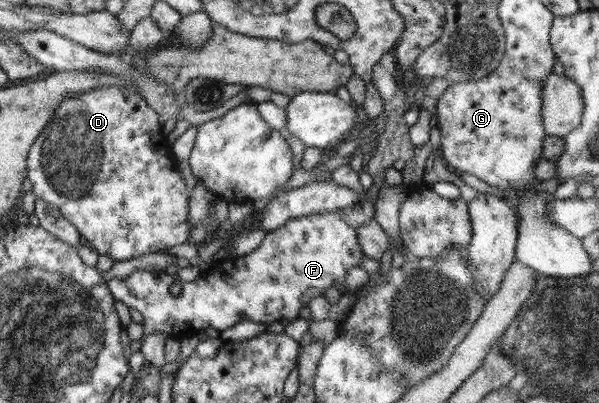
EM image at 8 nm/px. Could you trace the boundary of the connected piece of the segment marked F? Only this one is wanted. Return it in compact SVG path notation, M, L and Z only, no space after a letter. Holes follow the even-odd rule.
M339 208L338 210L334 210L332 212L319 212L318 214L310 214L310 216L302 216L287 220L287 222L283 226L280 226L280 228L274 231L268 231L266 237L264 237L263 241L260 243L260 246L255 248L252 252L250 252L250 254L241 257L221 255L212 261L209 272L199 274L198 278L195 278L190 282L179 280L176 274L170 275L162 269L151 271L139 269L138 271L133 271L125 280L117 277L110 279L107 282L107 287L110 289L110 292L115 300L119 300L122 304L125 304L128 307L135 308L138 312L140 312L140 314L142 314L143 323L141 325L143 326L143 337L140 339L141 342L145 336L152 333L165 333L168 336L170 334L180 334L180 332L184 332L184 334L187 335L196 333L200 329L208 327L215 328L217 331L221 332L226 330L226 328L234 326L234 324L236 324L239 320L243 321L246 319L250 319L252 322L256 323L270 324L276 321L284 321L287 323L299 317L298 313L300 312L300 308L309 306L311 298L323 296L327 288L334 286L334 282L344 282L344 275L346 274L346 271L353 266L357 266L358 262L360 262L360 258L365 255L362 252L361 244L358 242L358 228L354 229L345 222L347 214L344 214L344 212L345 209ZM174 283L179 283L182 286L181 293L178 296L175 296L172 292L170 292L170 286Z

